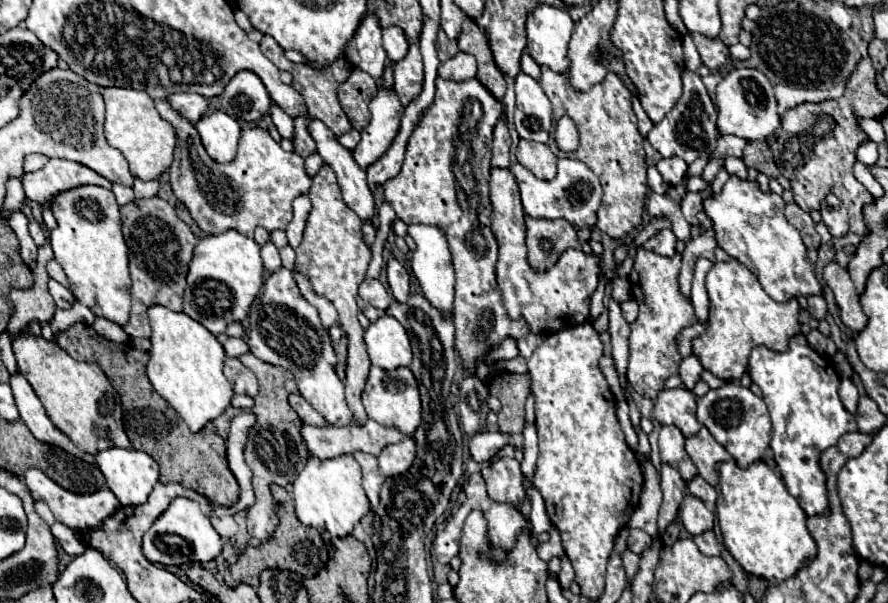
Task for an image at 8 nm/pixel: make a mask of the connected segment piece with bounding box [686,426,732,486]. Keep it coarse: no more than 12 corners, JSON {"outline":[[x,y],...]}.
{"outline":[[708,428],[686,438],[686,452],[698,474],[718,484],[716,466],[732,460]]}

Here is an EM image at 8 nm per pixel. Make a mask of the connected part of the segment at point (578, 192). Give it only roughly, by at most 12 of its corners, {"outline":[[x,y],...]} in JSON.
{"outline":[[559,158],[554,180],[510,166],[524,212],[592,228],[598,176]]}

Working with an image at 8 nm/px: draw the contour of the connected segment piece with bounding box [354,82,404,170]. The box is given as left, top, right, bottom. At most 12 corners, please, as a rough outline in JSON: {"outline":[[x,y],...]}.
{"outline":[[378,82],[354,158],[364,170],[390,148],[404,106]]}

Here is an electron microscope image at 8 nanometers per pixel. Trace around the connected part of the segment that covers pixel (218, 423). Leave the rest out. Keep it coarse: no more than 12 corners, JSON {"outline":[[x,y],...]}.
{"outline":[[228,408],[214,420],[218,434],[228,434],[230,420],[236,416],[236,408]]}

